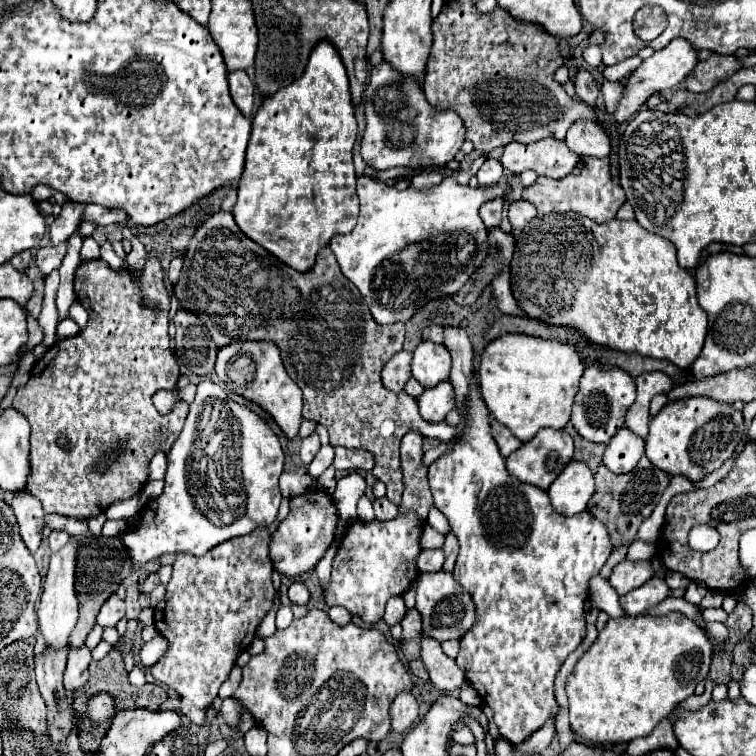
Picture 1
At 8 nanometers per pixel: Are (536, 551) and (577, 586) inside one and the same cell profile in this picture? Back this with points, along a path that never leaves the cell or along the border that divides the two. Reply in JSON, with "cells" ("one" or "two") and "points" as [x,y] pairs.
{"cells":"one","points":[[571,556],[570,572],[572,584]]}

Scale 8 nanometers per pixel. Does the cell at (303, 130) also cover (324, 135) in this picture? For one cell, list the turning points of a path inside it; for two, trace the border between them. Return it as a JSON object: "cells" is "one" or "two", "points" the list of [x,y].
{"cells":"one","points":[[309,127]]}

